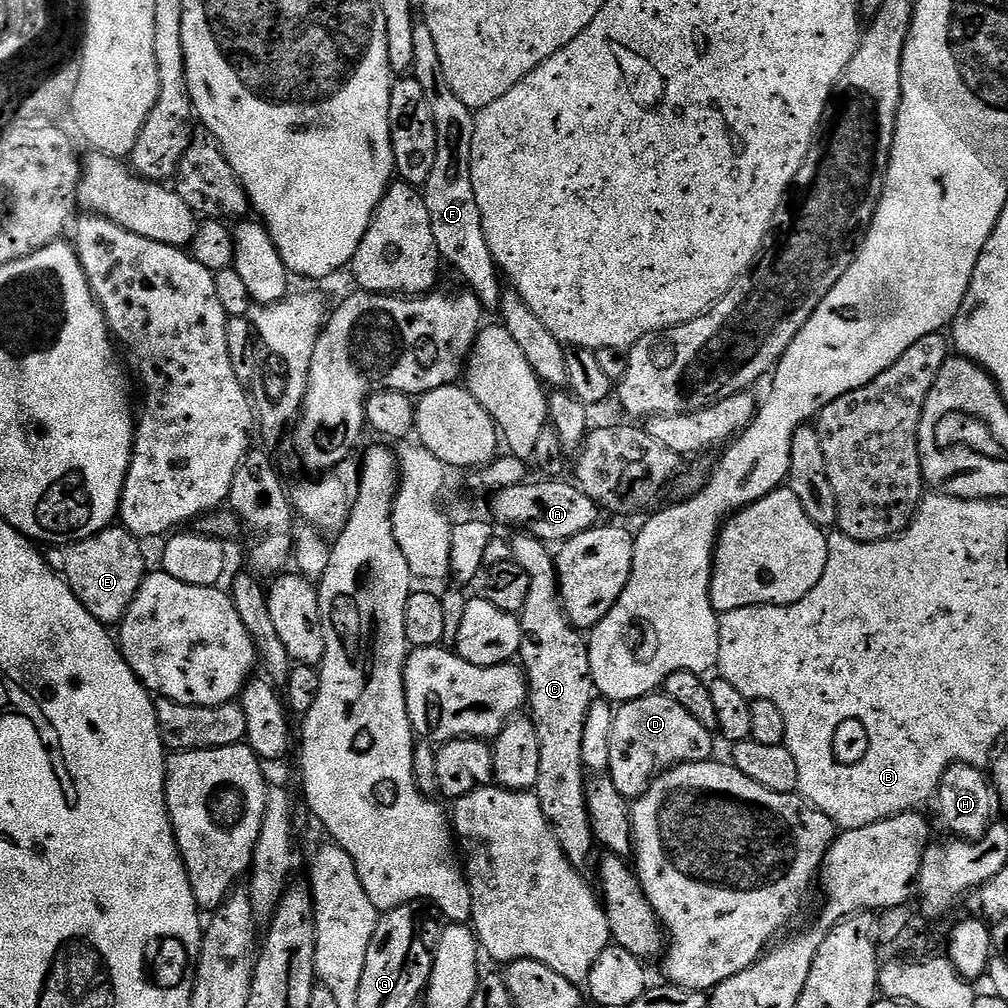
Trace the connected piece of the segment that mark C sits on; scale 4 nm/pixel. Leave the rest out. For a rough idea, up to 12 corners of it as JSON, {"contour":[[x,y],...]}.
{"contour":[[511,537],[530,578],[518,613],[535,794],[577,870],[597,847],[582,734],[594,701],[585,633],[549,545]]}

